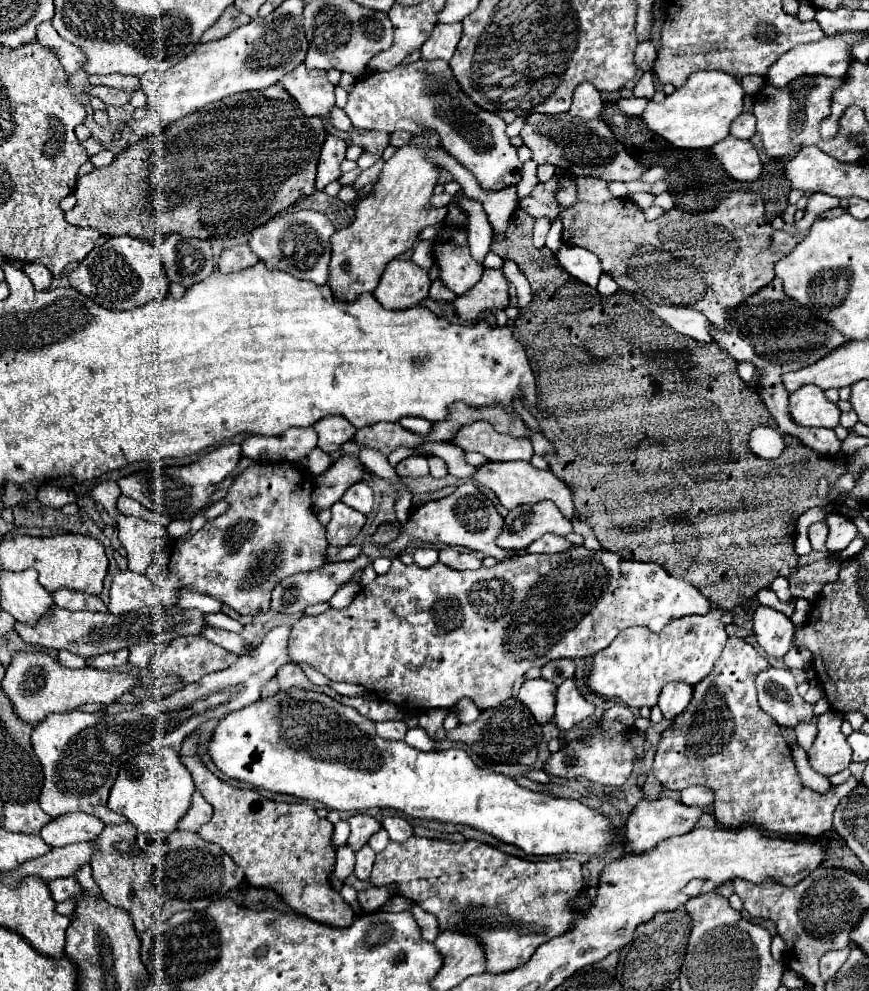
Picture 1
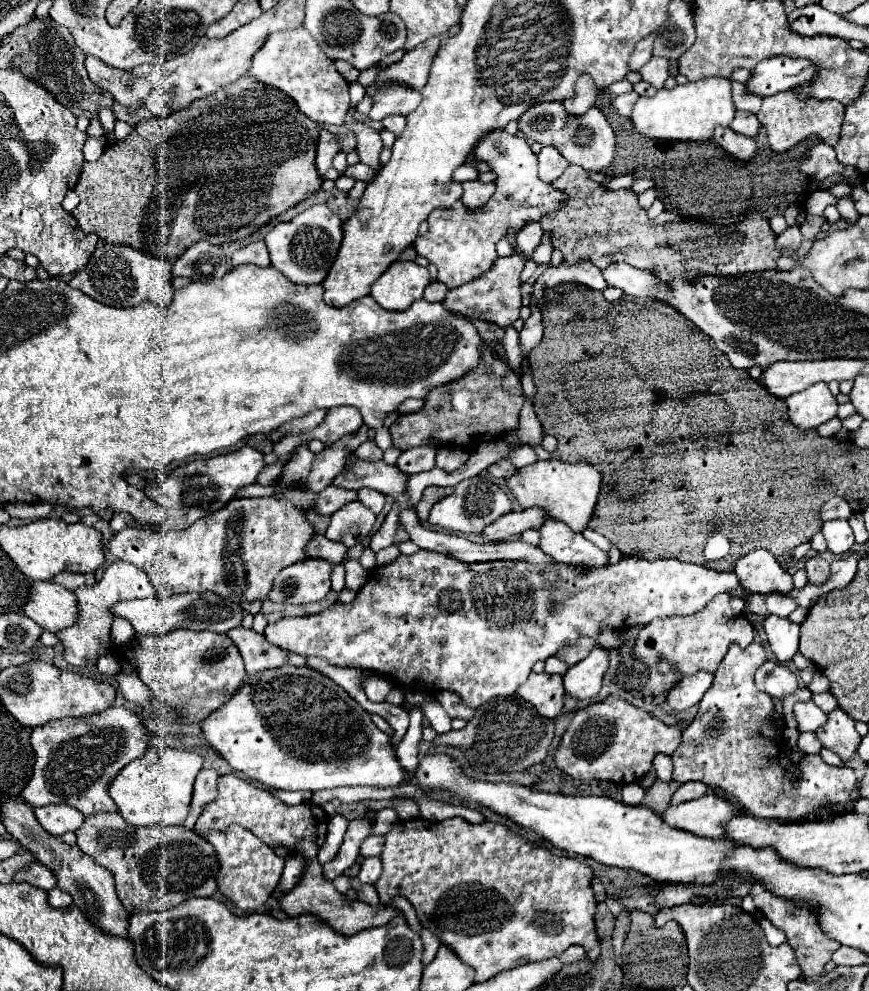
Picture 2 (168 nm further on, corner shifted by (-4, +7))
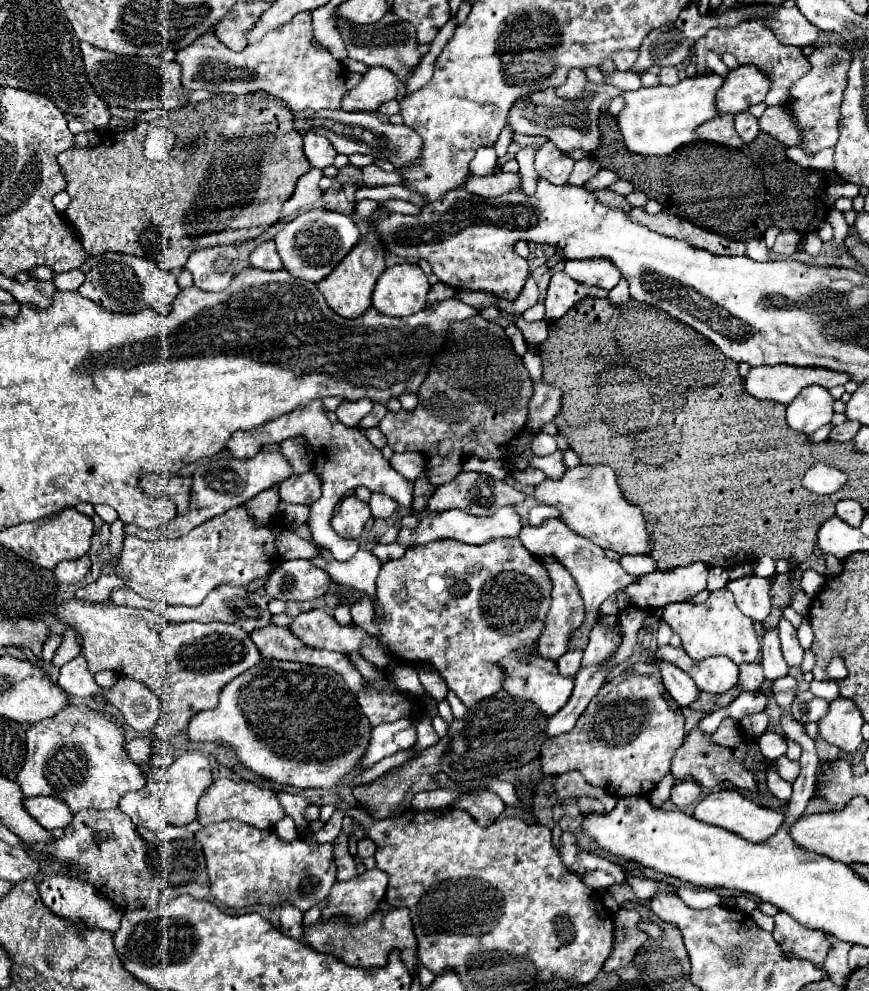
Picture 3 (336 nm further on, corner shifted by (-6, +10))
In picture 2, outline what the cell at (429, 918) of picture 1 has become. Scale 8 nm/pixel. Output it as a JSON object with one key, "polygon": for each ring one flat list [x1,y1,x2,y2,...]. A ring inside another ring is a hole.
{"polygon":[[422,929,422,943,424,943,424,953,422,953,424,961,422,961,422,967,426,967,434,959,434,955,436,955,436,951,440,947,440,941,434,939,434,935,430,935,430,931]]}

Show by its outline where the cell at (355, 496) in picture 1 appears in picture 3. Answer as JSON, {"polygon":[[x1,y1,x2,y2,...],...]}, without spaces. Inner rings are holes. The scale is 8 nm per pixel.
{"polygon":[[378,492,372,494,368,504,370,504,370,510,372,510,374,518,390,518,394,514,394,510,398,508,398,504,392,498,388,498,384,494,378,494]]}

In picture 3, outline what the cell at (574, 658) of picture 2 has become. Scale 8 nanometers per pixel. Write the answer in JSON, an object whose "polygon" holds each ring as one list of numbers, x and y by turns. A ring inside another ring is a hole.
{"polygon":[[548,518,544,520,540,526,522,526,520,532,520,542,522,546,532,552,534,556,540,554,548,554,548,556,556,556,566,570,572,574,572,578,576,580,580,594,584,598,584,606,586,606,586,620,584,624,572,632,570,640,568,640,568,650,584,650,588,646,588,636,590,630,594,628,594,620,596,620,596,612,600,608,600,604,614,592,618,592,620,588,628,586,632,580,636,580,636,576,630,576,622,570,622,566,614,560,608,560,604,556,604,550,596,544,592,544,590,540,584,540,580,534,572,532,560,518]]}

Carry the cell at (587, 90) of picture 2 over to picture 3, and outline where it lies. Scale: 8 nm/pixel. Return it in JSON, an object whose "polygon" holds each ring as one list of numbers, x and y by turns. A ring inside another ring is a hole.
{"polygon":[[572,68,568,74,568,80,560,88,556,88,556,94,560,98,566,98,566,100,576,100,584,92,586,82,588,82,586,72,580,68]]}

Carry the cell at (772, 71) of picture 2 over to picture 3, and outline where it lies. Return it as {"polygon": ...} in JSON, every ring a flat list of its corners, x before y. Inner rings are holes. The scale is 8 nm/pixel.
{"polygon":[[754,64,732,70,716,94,718,114,738,114,748,106,762,102,770,84,772,80,768,80,768,72,754,68]]}

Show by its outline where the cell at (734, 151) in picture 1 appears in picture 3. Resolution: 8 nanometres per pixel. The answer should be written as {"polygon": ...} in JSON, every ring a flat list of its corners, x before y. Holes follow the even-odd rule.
{"polygon":[[724,114,724,116,716,116,712,120,706,120,698,128,698,136,700,136,700,140,724,144,730,148,740,148,744,144,740,140,740,136,734,132,734,114]]}

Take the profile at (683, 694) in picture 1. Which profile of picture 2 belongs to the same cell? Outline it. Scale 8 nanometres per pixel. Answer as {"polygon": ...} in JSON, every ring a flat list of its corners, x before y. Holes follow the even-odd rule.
{"polygon":[[696,671,694,675,684,677,678,687,674,687,668,695,666,707,672,711,686,711,692,705,698,705,702,695,708,691,708,687,714,681,714,673,710,671]]}

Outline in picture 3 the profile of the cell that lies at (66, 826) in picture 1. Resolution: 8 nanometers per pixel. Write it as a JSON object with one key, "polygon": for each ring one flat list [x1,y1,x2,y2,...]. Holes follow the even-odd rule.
{"polygon":[[52,796,26,798,24,808,46,830,64,828,72,822,72,812,68,810,68,806,62,800,52,798]]}

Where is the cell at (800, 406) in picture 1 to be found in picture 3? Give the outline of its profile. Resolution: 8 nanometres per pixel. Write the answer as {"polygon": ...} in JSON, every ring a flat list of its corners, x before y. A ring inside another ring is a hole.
{"polygon":[[812,384,802,388,800,394,788,404,786,420,796,432,812,434,824,424,830,424,834,416,834,398,826,388]]}

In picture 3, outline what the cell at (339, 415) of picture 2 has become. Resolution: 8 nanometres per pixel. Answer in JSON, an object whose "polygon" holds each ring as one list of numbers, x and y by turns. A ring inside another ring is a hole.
{"polygon":[[368,398,356,402,342,402,338,408,338,418,344,426,356,426,370,410,372,410,372,402]]}

